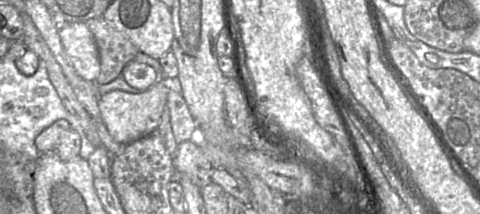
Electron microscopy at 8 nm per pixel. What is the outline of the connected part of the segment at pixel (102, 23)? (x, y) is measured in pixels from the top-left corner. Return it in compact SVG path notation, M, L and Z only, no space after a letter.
M103 17L86 22L96 41L101 70L96 84L105 85L122 76L123 68L139 53L131 41Z

